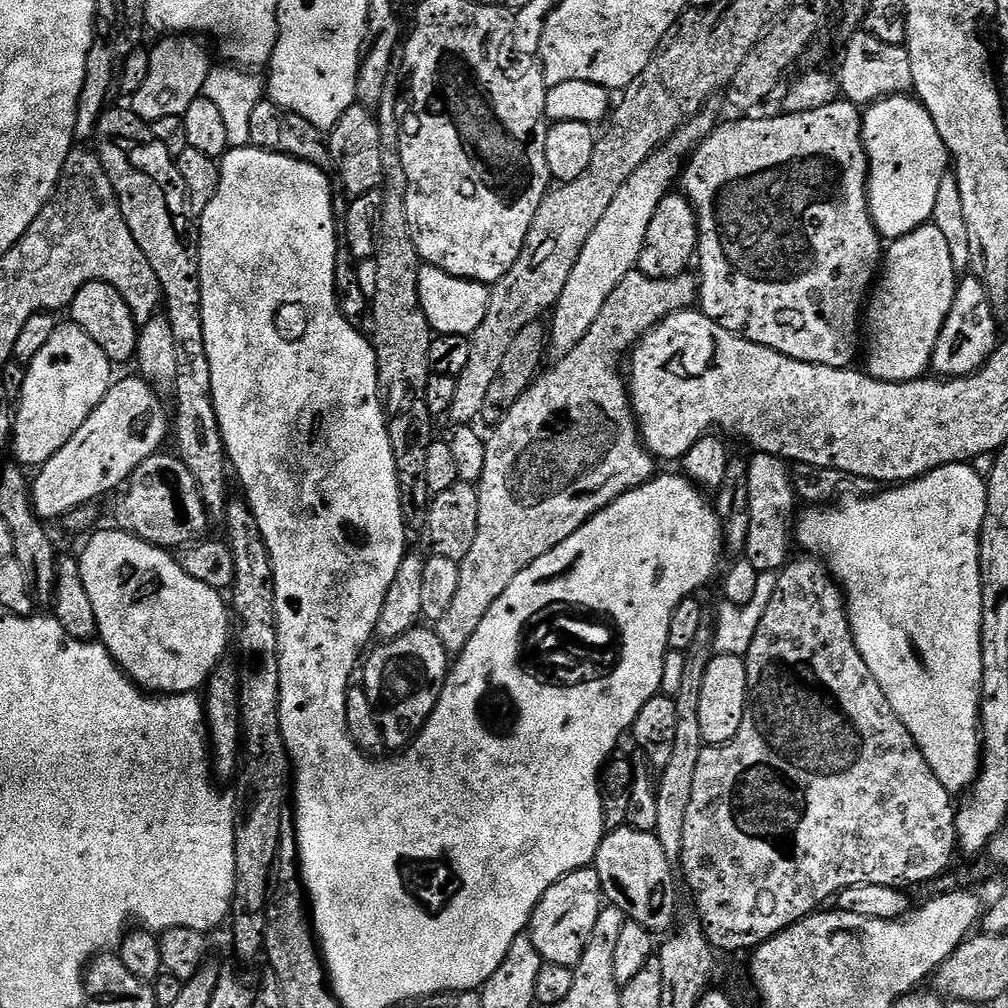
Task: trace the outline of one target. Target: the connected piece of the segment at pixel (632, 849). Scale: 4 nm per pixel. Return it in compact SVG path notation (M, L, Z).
M627 826L607 831L596 851L594 867L599 876L601 893L613 907L620 908L628 920L638 922L658 936L673 929L672 907L676 904L677 893L668 885L668 875L674 871L674 866L666 858L655 833Z

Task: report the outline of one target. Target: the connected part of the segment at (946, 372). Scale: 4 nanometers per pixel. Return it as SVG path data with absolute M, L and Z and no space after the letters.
M971 274L965 276L965 280L963 277L956 285L954 306L942 326L942 334L938 334L938 346L934 346L931 371L940 378L968 376L971 372L977 372L998 347L997 309L992 307L992 299L980 279Z

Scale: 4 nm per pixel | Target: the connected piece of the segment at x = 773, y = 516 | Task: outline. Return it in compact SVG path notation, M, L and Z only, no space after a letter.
M756 452L752 456L749 455L747 461L746 486L750 490L750 534L746 538L742 556L746 563L754 566L757 574L779 573L793 555L792 544L794 548L794 517L797 515L798 497L792 485L792 473L785 460L774 454Z

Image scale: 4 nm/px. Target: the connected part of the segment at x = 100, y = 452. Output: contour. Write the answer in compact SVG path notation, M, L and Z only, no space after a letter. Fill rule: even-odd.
M136 374L113 383L90 418L78 426L78 434L51 456L31 481L32 509L41 520L59 521L76 508L127 485L134 469L163 449L160 447L164 439L170 436L170 412L164 409L156 392L153 385Z

